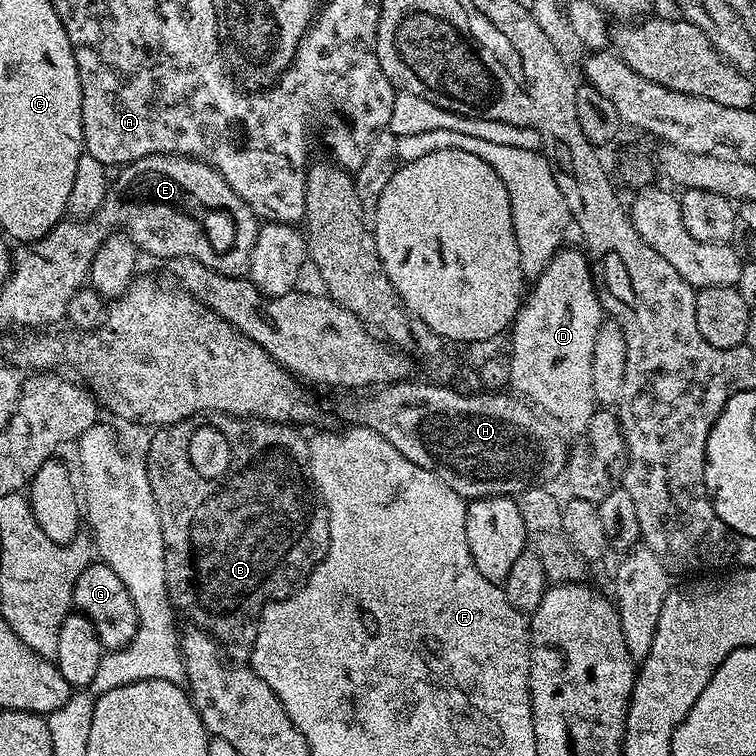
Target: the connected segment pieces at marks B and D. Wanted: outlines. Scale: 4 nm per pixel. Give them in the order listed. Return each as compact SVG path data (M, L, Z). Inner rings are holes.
M209 412L191 416L189 420L180 420L177 424L160 426L155 429L152 441L148 444L146 467L152 493L158 506L162 538L164 539L164 580L168 583L168 599L171 607L178 613L185 612L195 627L208 633L232 662L251 661L252 651L256 649L258 620L264 605L273 600L285 600L301 584L308 580L308 575L326 558L330 546L330 522L328 505L320 499L316 483L312 480L312 457L308 450L309 437L303 436L299 427L292 424L276 424L272 420L254 420L239 416L225 416L222 412Z
M567 248L556 253L531 285L532 293L523 297L520 311L510 325L512 352L508 361L511 387L545 417L553 416L573 434L579 434L598 410L591 366L594 338L598 338L606 313L600 306L600 294L587 255Z

